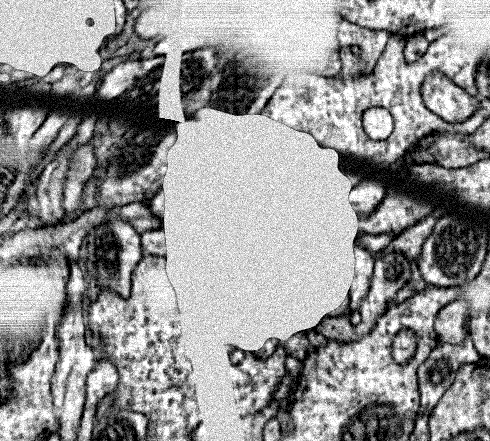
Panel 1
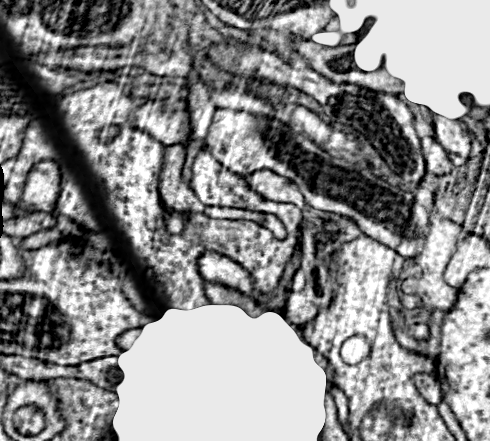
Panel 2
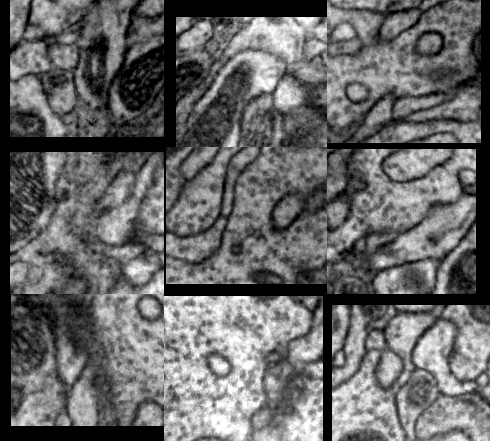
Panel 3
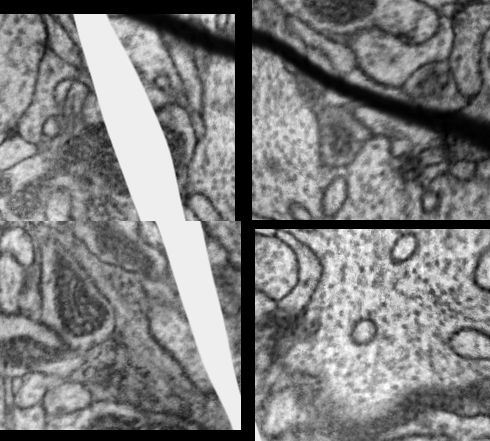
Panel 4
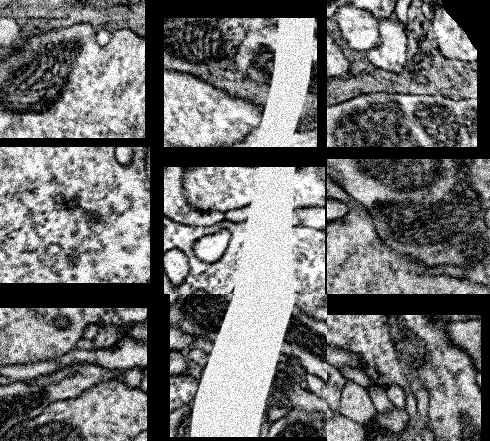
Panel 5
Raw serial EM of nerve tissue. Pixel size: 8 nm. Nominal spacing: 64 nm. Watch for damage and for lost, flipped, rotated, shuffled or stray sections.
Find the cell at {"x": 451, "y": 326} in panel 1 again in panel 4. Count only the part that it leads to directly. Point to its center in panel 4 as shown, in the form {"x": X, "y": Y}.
{"x": 393, "y": 61}

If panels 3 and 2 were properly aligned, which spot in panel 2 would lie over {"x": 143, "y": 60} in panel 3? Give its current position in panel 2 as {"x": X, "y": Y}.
{"x": 381, "y": 109}

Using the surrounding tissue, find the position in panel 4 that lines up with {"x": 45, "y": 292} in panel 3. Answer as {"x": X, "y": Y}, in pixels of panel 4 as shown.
{"x": 309, "y": 435}

